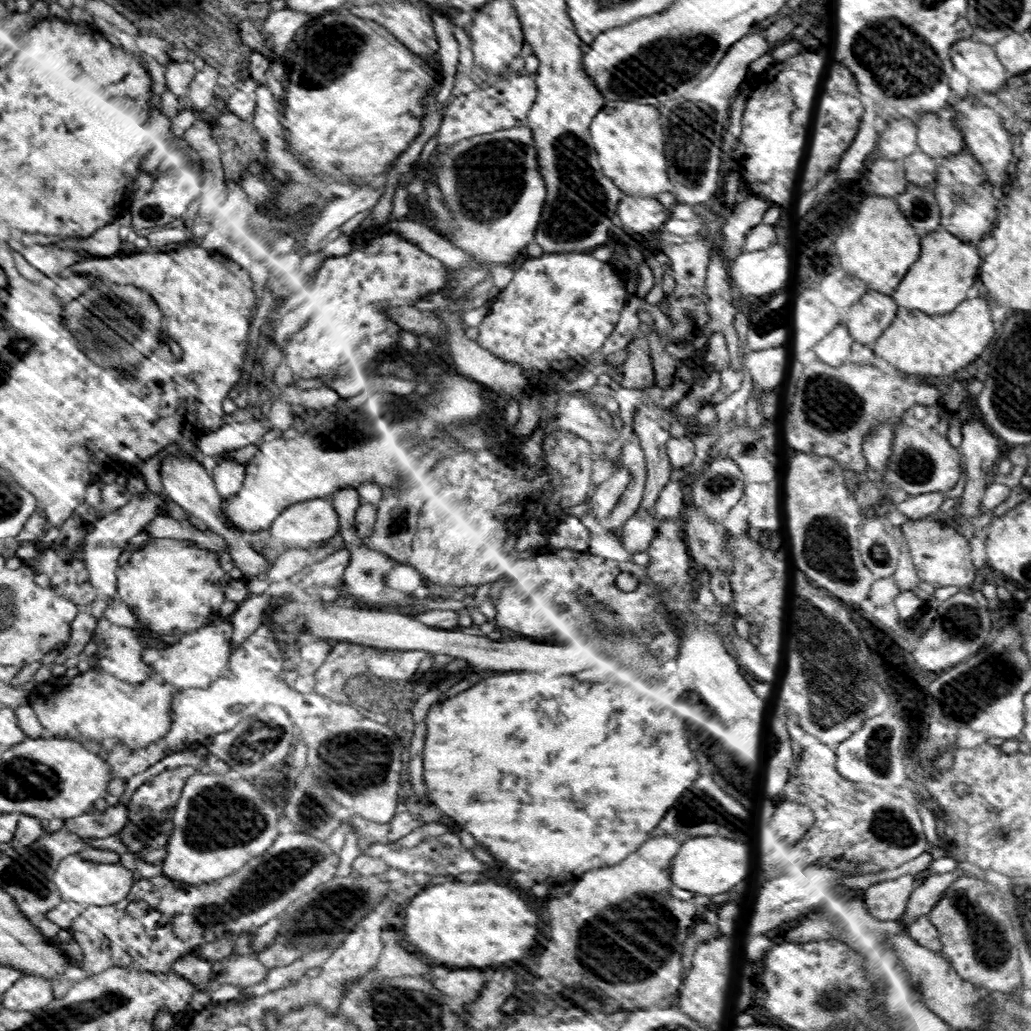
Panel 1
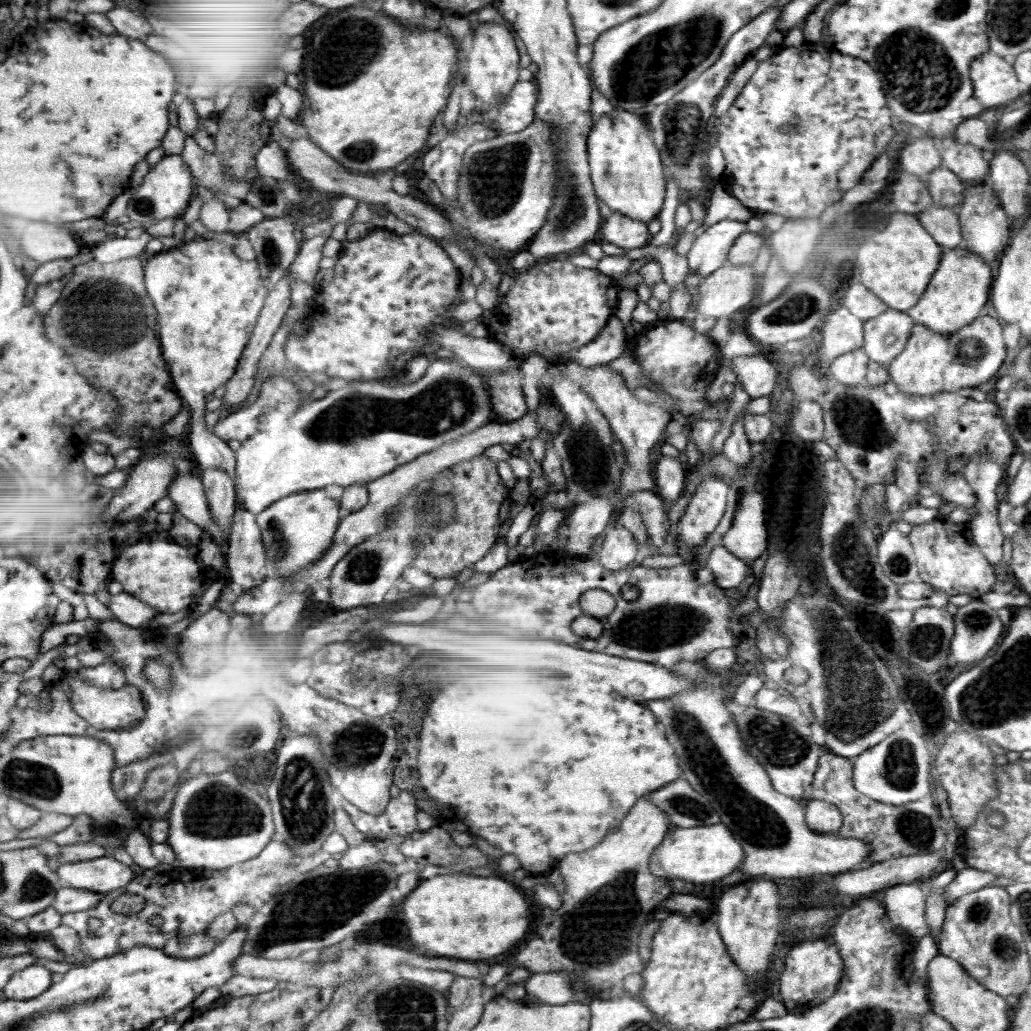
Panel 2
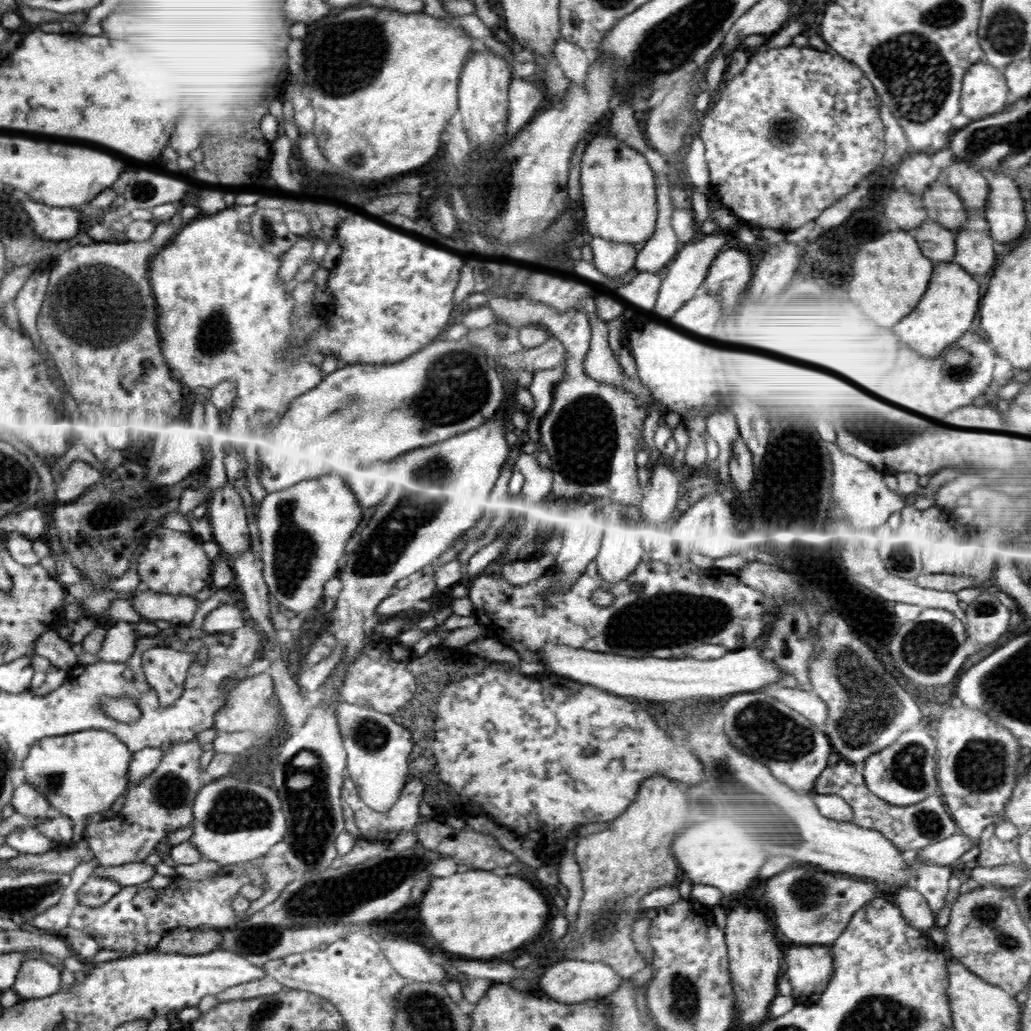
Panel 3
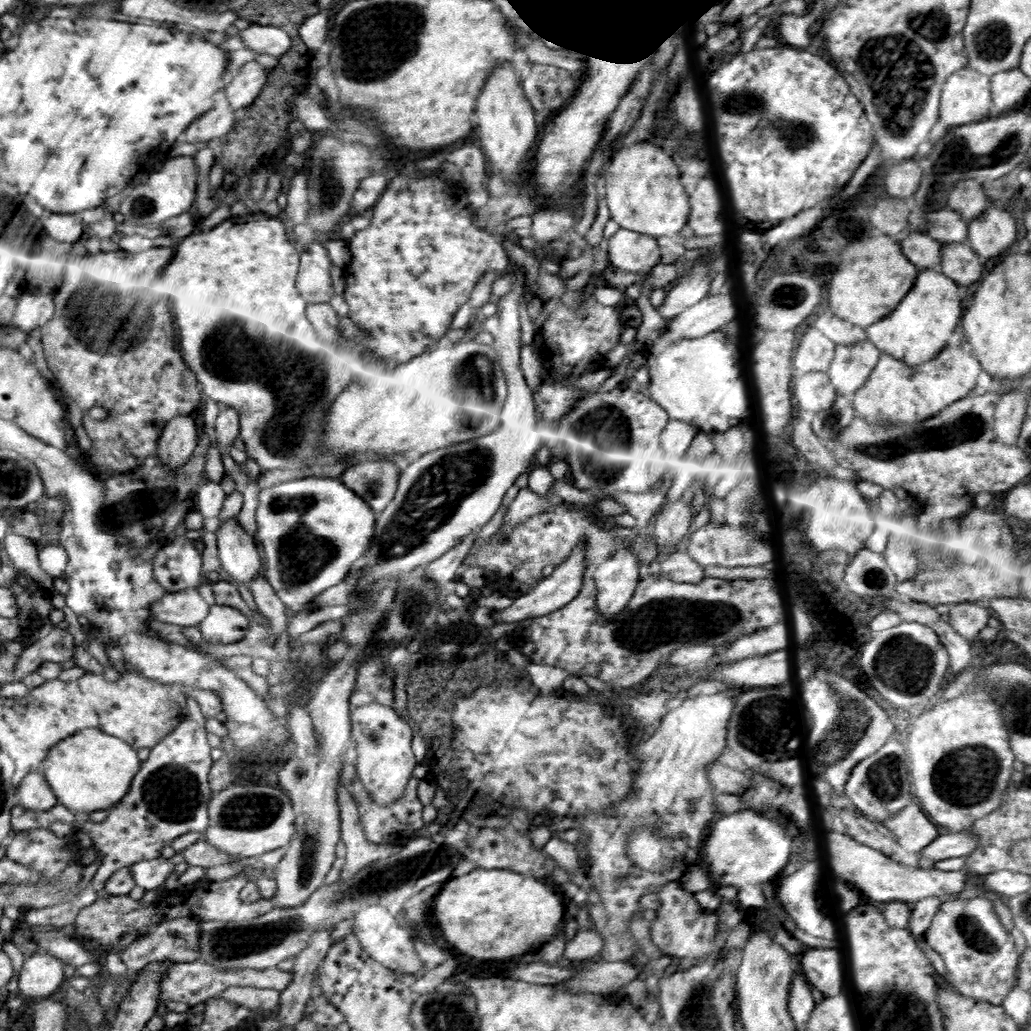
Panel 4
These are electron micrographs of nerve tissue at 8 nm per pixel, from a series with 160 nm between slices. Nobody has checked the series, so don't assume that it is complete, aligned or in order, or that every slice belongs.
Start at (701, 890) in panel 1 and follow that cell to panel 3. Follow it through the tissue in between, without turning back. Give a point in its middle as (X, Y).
(719, 853)

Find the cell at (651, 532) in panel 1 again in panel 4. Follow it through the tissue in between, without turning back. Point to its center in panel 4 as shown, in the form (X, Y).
(616, 580)

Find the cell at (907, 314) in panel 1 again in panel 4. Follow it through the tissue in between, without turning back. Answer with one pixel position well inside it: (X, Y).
(896, 394)

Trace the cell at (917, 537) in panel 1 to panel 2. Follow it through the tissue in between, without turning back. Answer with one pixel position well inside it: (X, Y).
(948, 557)

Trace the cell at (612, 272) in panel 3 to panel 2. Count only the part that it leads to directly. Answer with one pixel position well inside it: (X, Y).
(628, 234)

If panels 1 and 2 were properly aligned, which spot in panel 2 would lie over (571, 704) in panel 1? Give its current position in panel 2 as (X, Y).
(553, 697)

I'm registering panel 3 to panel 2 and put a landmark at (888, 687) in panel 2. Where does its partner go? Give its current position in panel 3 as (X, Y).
(896, 683)

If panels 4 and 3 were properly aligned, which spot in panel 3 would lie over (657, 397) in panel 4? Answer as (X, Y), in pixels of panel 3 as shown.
(643, 386)

